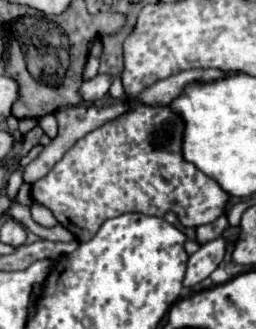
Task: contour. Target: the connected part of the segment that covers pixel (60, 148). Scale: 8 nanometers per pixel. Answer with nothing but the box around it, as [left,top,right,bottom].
[24,102,128,184]

